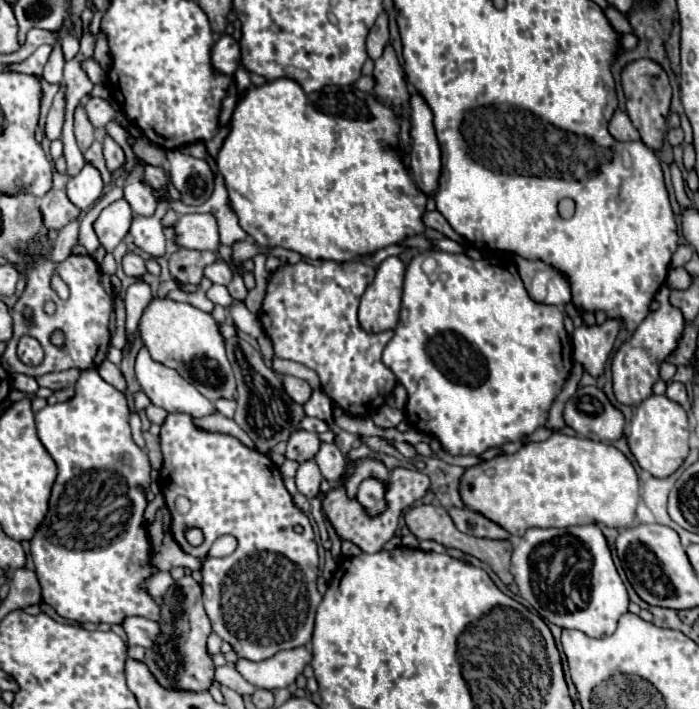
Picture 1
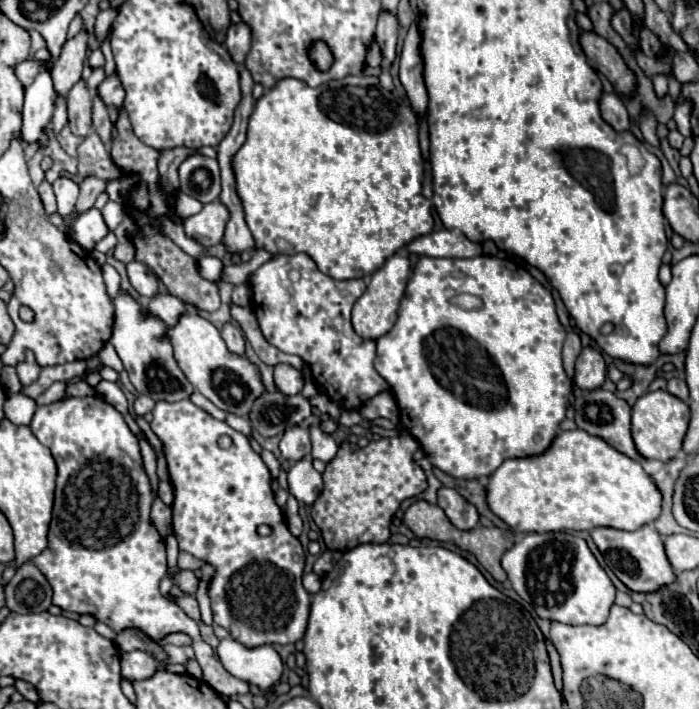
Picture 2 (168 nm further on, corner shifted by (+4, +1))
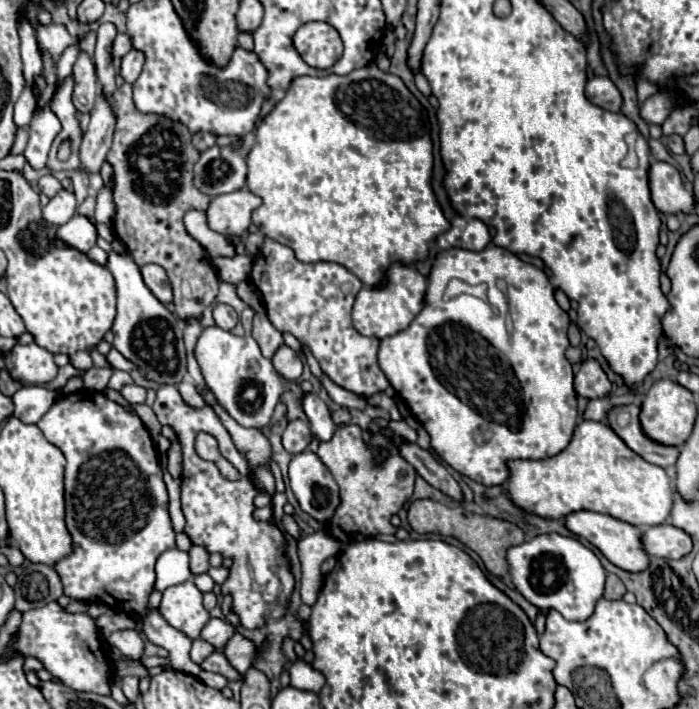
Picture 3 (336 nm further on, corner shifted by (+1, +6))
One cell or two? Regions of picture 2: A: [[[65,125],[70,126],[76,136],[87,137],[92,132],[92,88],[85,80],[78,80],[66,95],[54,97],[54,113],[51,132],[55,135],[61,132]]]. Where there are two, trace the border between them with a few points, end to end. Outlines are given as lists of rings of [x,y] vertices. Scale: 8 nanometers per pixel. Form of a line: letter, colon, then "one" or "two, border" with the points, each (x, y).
A: two, border (66, 95), (65, 104), (68, 124)

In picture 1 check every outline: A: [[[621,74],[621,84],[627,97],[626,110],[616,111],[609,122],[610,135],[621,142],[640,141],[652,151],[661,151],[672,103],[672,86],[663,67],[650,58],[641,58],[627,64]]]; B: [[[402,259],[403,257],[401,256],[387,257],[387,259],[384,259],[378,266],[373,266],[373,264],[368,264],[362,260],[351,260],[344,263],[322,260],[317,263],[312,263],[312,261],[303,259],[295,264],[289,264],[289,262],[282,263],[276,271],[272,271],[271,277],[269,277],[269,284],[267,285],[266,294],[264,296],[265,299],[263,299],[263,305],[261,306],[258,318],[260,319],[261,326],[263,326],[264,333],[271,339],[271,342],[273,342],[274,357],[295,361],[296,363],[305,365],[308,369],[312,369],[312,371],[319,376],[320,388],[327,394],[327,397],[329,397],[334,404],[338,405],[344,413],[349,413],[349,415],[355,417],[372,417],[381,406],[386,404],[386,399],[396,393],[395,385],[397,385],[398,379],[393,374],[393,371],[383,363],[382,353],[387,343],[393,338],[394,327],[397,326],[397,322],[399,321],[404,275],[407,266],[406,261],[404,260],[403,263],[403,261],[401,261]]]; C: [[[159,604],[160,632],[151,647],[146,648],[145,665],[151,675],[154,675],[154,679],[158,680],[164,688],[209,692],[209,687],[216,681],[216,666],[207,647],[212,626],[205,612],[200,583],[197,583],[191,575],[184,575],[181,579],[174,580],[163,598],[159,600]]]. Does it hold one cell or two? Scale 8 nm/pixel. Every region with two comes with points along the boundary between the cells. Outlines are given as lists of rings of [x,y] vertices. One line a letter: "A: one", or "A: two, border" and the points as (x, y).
A: two, border (626, 111), (632, 125), (640, 139)
B: two, border (376, 266), (374, 278), (359, 298), (357, 320), (369, 332), (393, 330)
C: one

